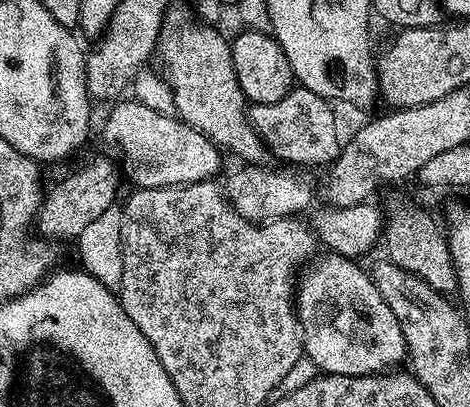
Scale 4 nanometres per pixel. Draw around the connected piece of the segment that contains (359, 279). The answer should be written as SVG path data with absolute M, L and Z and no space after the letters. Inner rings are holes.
M334 253L321 255L306 264L305 270L298 276L297 290L293 295L303 329L304 356L308 360L311 358L319 366L318 370L328 375L373 375L398 368L402 364L399 362L407 359L405 337L393 317L393 309L385 305L385 297L381 297L375 280L366 270L358 267L355 259Z

